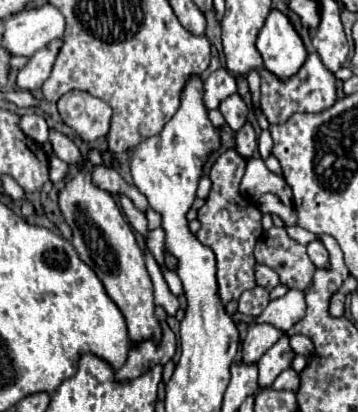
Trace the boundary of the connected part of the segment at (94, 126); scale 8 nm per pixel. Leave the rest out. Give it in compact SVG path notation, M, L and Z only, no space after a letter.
M69 91L57 101L57 107L63 121L87 143L109 133L113 109L105 101L91 97L85 91Z

